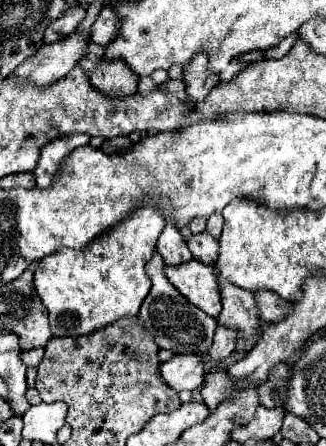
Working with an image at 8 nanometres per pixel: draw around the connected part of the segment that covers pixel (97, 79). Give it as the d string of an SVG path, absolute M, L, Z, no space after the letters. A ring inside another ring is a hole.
M100 60L90 74L90 82L102 94L114 98L132 96L138 92L138 76L132 74L120 60Z

